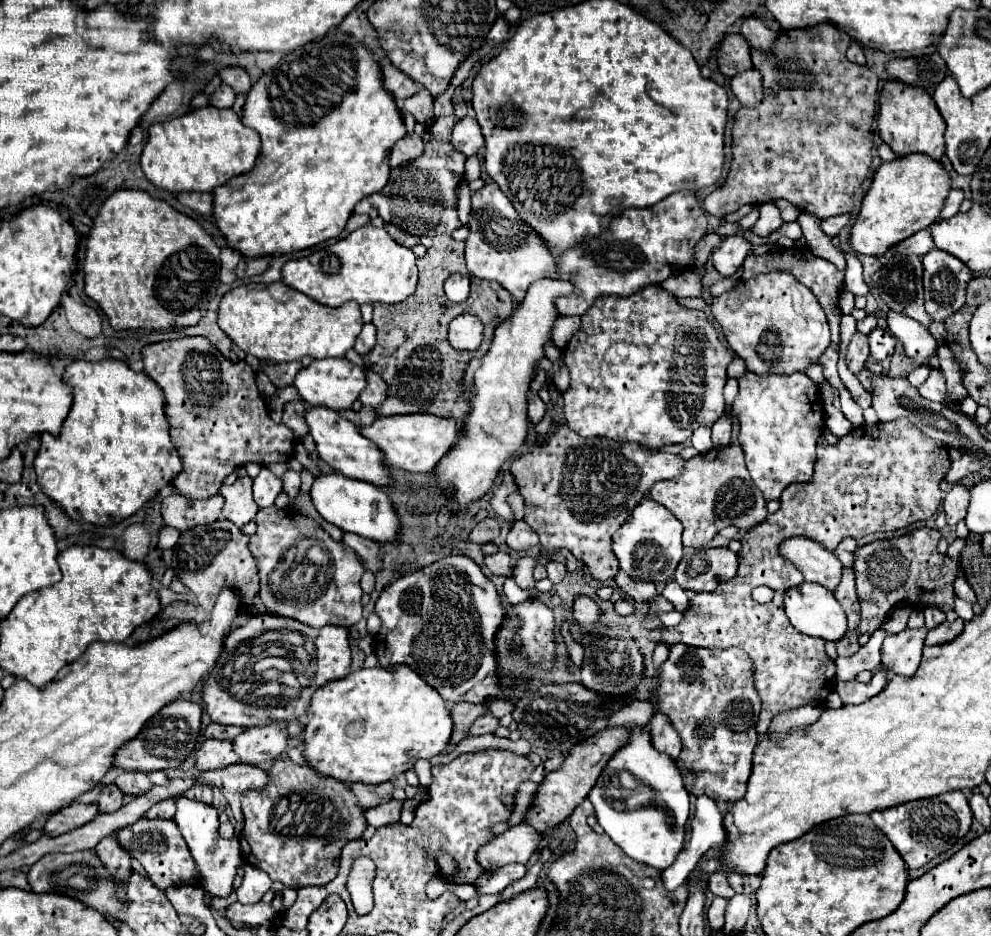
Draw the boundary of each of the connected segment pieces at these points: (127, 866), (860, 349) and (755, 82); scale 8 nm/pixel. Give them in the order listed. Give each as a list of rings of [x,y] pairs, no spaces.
[[[117,833],[103,837],[95,851],[99,851],[99,857],[103,857],[103,863],[115,873],[115,877],[127,877],[127,873],[131,873],[131,855],[119,845]]]
[[[855,333],[847,351],[847,367],[853,375],[859,375],[865,369],[865,361],[869,357],[869,343],[867,343],[867,335]]]
[[[757,69],[743,71],[731,79],[731,91],[741,101],[741,105],[755,105],[763,99],[761,73]]]

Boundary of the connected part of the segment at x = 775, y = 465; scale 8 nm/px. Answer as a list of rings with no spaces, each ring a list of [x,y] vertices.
[[[747,371],[739,381],[739,393],[733,403],[733,415],[739,419],[739,443],[745,451],[745,461],[749,475],[757,489],[763,493],[765,501],[773,501],[781,497],[781,491],[791,485],[791,483],[801,483],[809,481],[813,473],[813,463],[815,463],[815,443],[821,437],[821,431],[825,427],[825,417],[823,417],[823,403],[819,395],[819,387],[805,375],[805,373],[793,373],[789,377],[779,377],[779,375],[755,375]]]

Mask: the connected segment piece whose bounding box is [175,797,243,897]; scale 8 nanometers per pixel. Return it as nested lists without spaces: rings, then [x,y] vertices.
[[[175,797],[177,813],[175,813],[175,823],[185,837],[193,859],[201,871],[201,885],[207,893],[213,897],[227,897],[233,891],[233,879],[237,875],[237,867],[243,865],[241,861],[241,851],[237,839],[221,839],[219,835],[219,813],[213,805],[205,805],[199,801],[189,801],[187,797]]]

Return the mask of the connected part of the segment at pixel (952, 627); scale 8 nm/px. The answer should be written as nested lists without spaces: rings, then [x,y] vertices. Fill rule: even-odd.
[[[957,617],[953,623],[943,621],[941,625],[929,629],[927,639],[925,639],[925,645],[941,645],[941,643],[953,641],[953,639],[963,631],[963,625],[965,625],[965,621],[959,619],[959,617]]]

